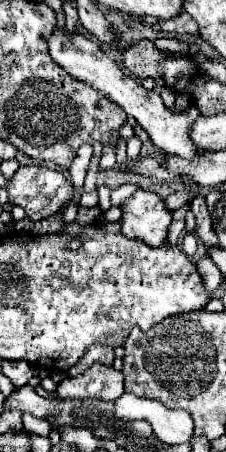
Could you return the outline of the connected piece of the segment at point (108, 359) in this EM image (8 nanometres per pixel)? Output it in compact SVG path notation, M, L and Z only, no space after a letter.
M94 344L90 348L90 352L86 352L86 356L82 356L82 360L68 370L68 376L78 376L78 374L84 374L92 364L96 362L102 362L104 366L112 366L114 362L114 350L112 348L106 348L106 346L98 346Z

